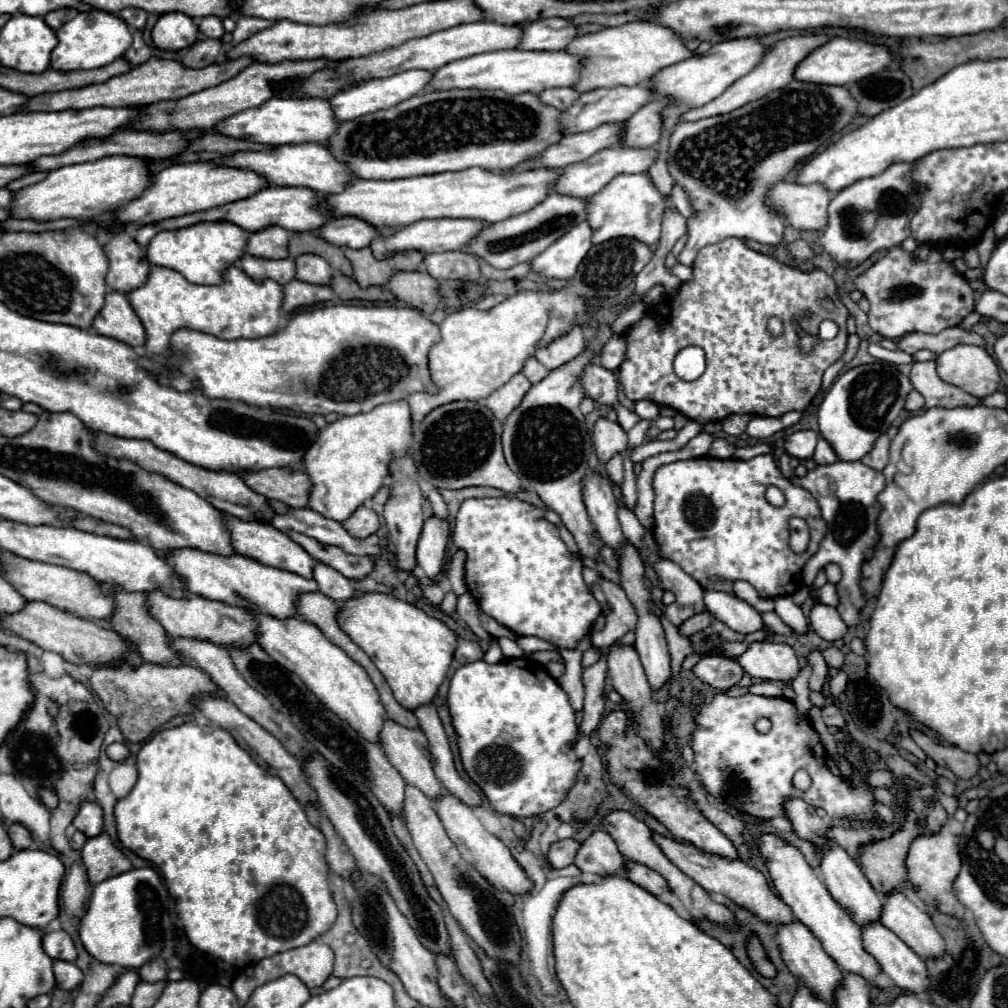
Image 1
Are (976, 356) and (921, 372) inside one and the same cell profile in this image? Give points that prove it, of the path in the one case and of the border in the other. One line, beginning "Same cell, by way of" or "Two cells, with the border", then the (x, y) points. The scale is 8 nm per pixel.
Two cells, with the border (935, 361), (938, 375), (942, 381), (960, 387), (962, 391), (979, 398)

